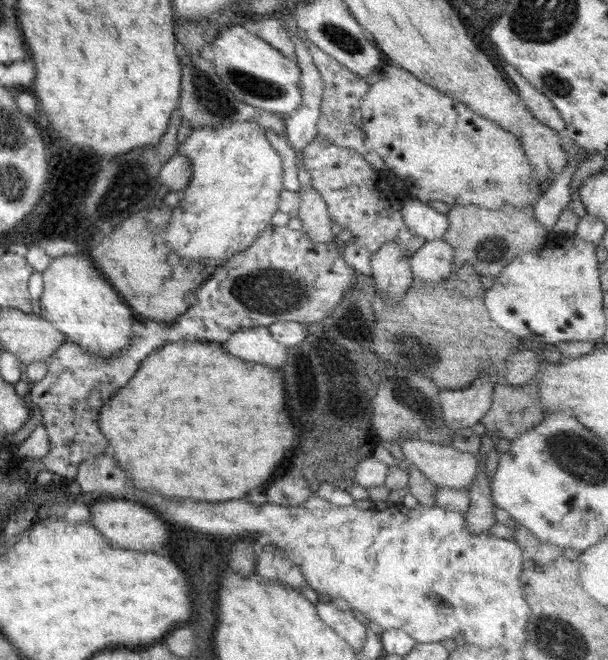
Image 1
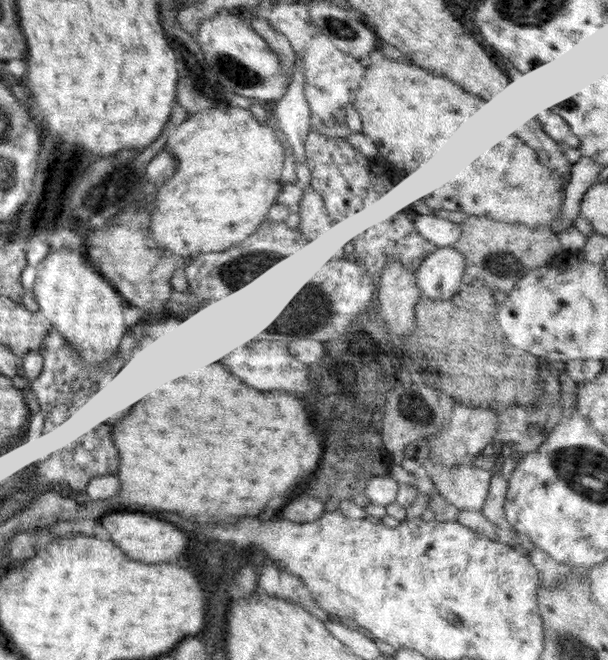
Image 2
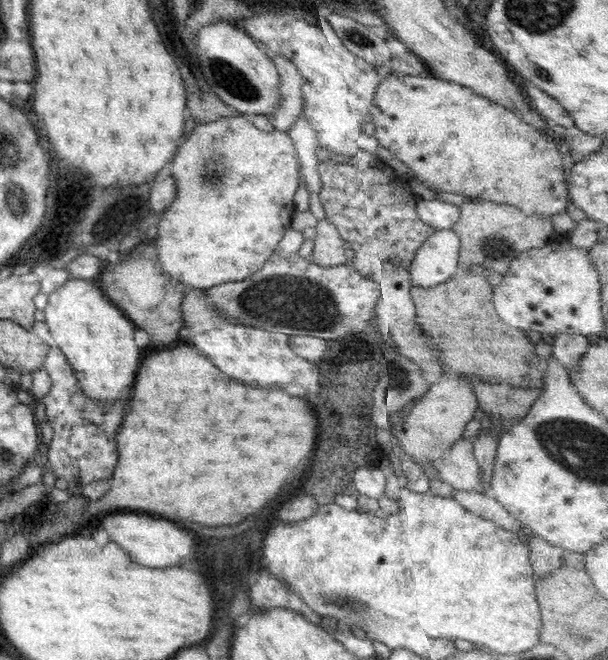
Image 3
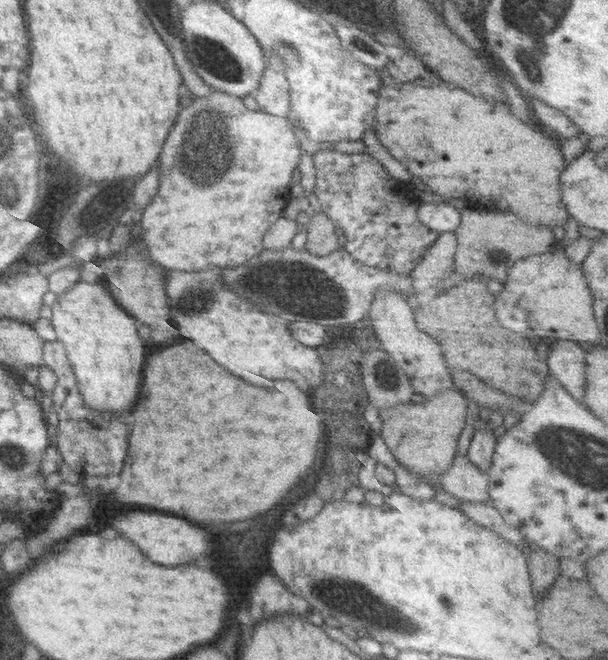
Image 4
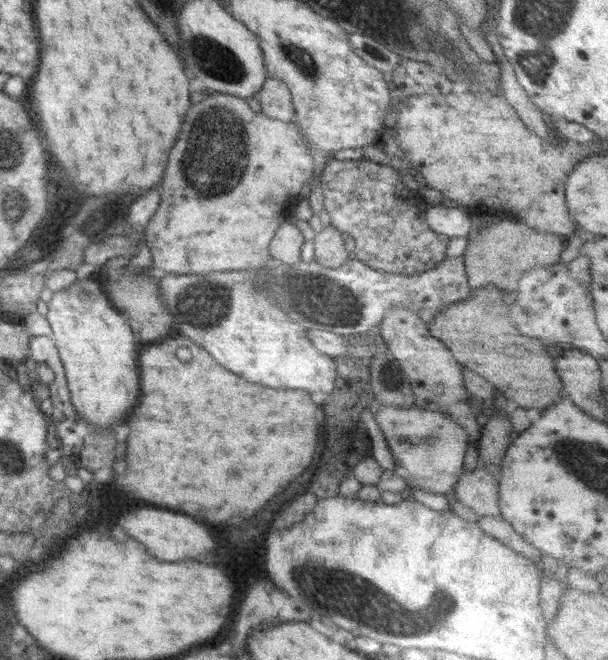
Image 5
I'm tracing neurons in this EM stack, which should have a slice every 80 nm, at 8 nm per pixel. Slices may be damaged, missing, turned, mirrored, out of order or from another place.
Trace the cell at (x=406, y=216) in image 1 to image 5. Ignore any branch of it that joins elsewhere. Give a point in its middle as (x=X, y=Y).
(x=453, y=223)

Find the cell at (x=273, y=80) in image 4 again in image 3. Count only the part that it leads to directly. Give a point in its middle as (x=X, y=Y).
(x=291, y=101)

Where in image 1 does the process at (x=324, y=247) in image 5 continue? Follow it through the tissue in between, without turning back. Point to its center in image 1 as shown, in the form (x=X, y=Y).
(x=316, y=221)

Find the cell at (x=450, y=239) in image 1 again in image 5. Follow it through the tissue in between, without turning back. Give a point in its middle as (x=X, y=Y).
(x=499, y=254)

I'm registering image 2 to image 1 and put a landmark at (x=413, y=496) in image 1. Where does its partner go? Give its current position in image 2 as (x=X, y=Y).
(x=425, y=513)

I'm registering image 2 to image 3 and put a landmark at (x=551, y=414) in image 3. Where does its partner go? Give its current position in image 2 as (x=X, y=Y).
(x=565, y=442)

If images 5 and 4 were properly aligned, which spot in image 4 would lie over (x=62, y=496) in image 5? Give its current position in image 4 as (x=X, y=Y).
(x=69, y=502)

